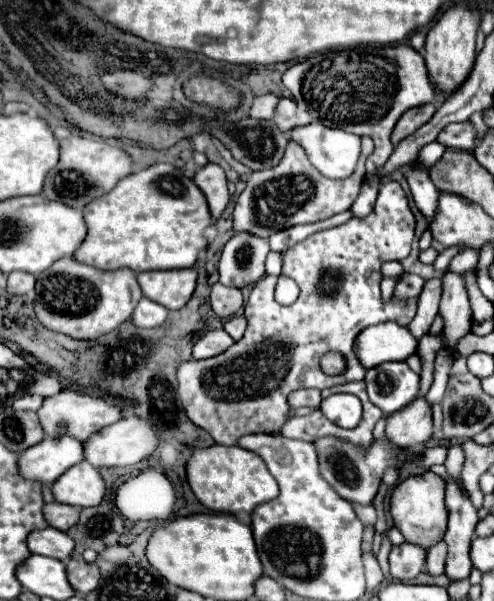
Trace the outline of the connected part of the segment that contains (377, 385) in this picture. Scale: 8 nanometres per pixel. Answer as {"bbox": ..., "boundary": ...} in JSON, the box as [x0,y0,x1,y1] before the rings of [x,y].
{"bbox":[364,362,420,416],"boundary":[[[384,362],[370,368],[364,380],[370,402],[386,416],[408,406],[420,390],[420,376],[406,362]]]}

